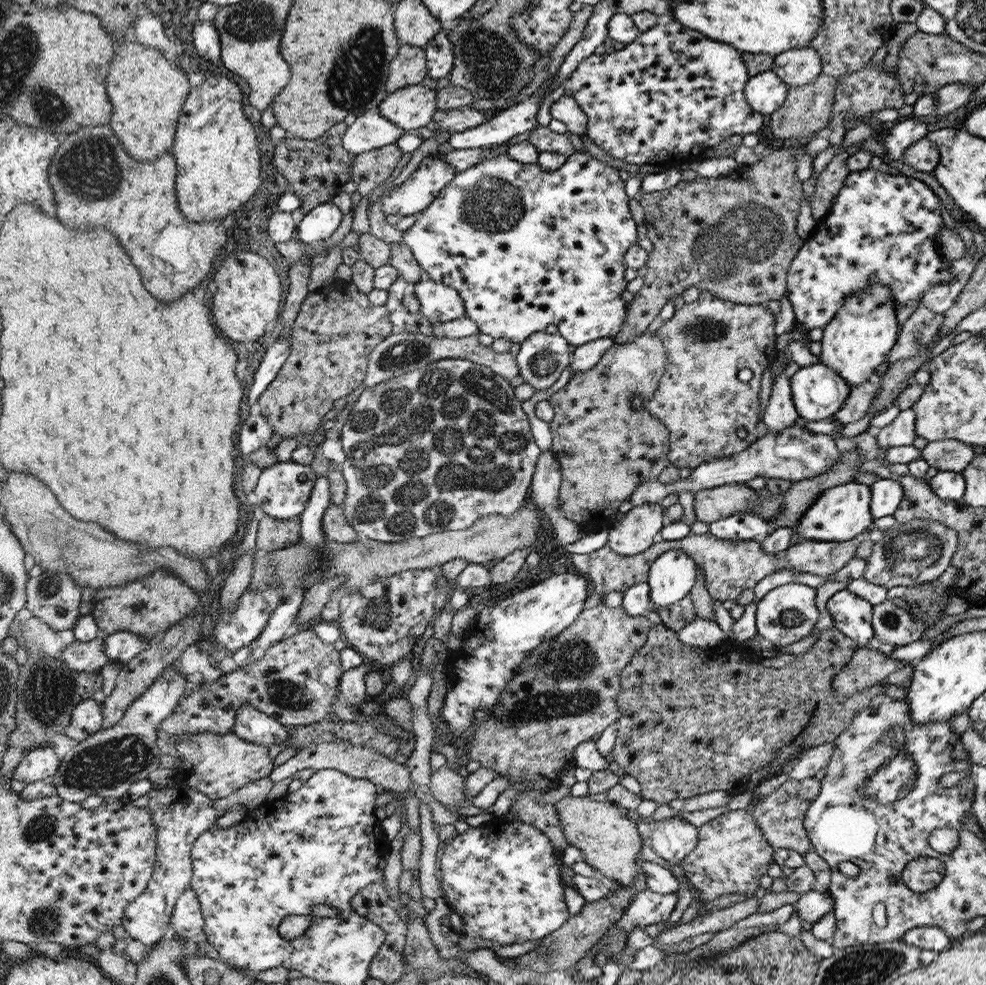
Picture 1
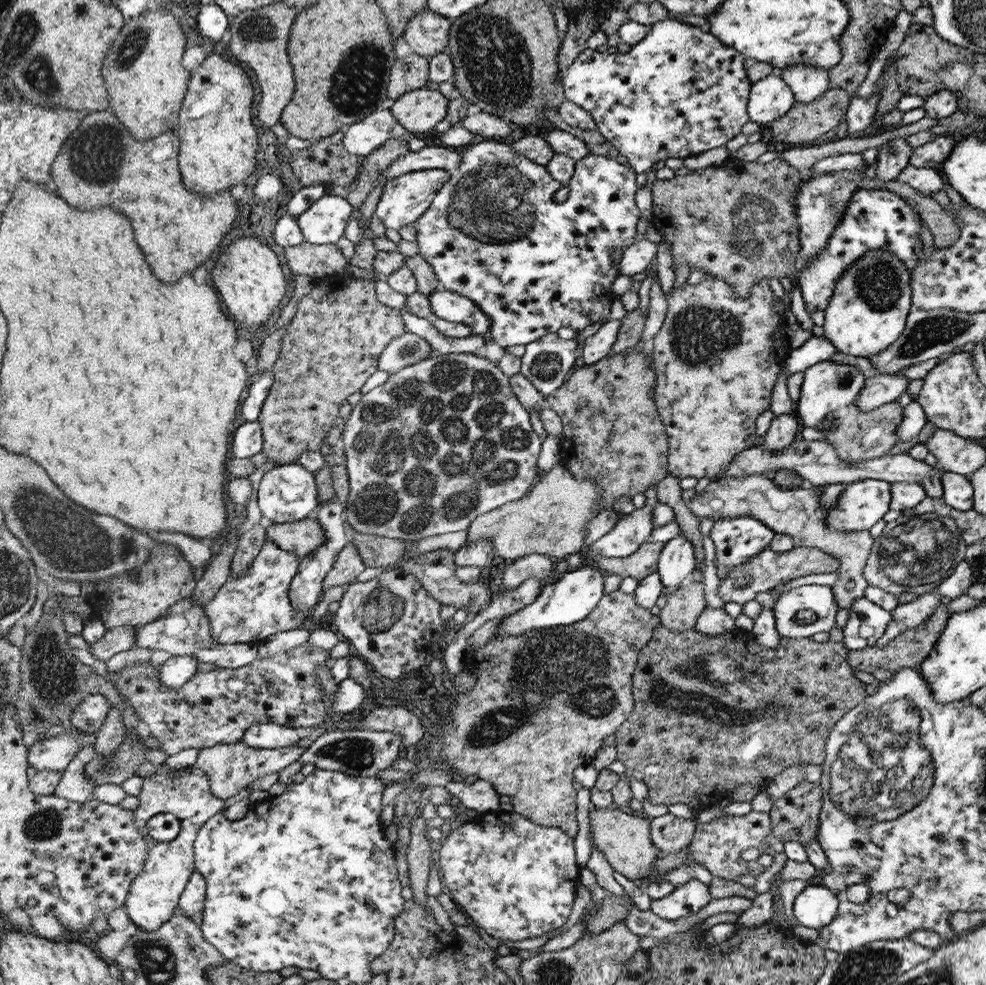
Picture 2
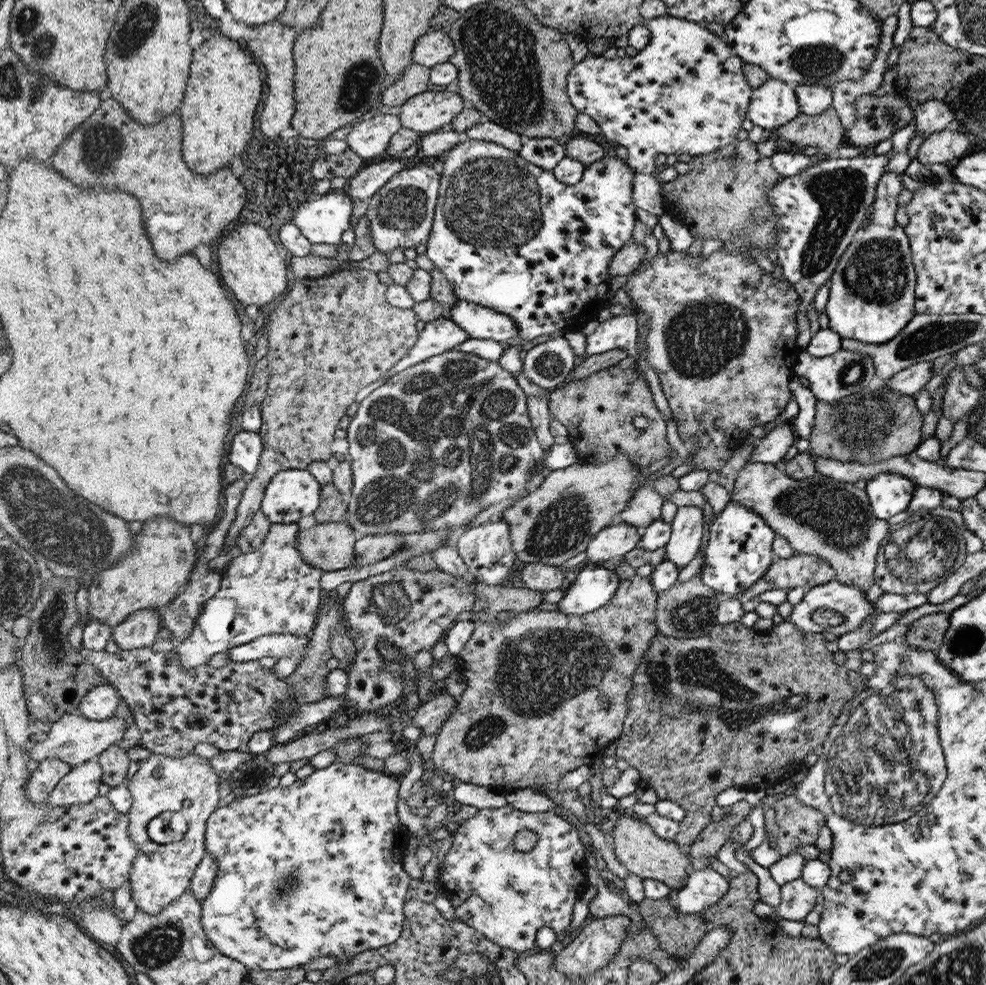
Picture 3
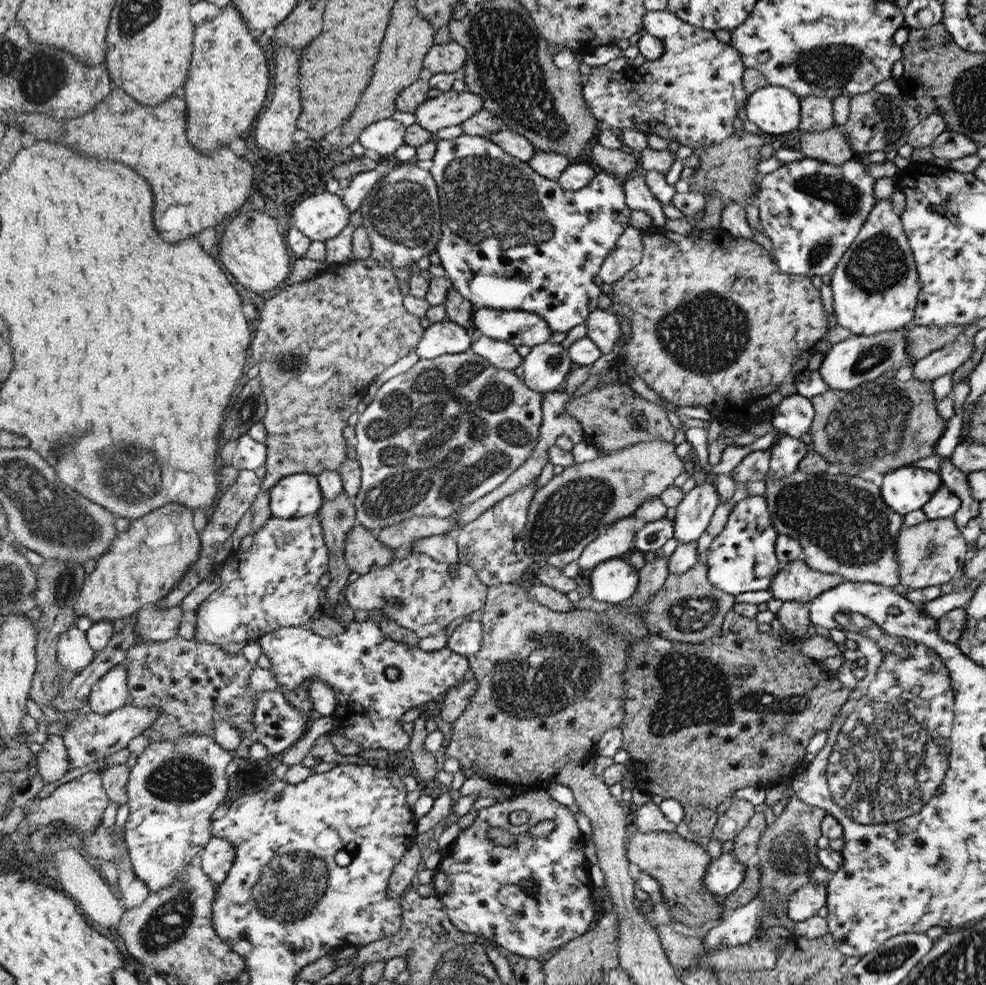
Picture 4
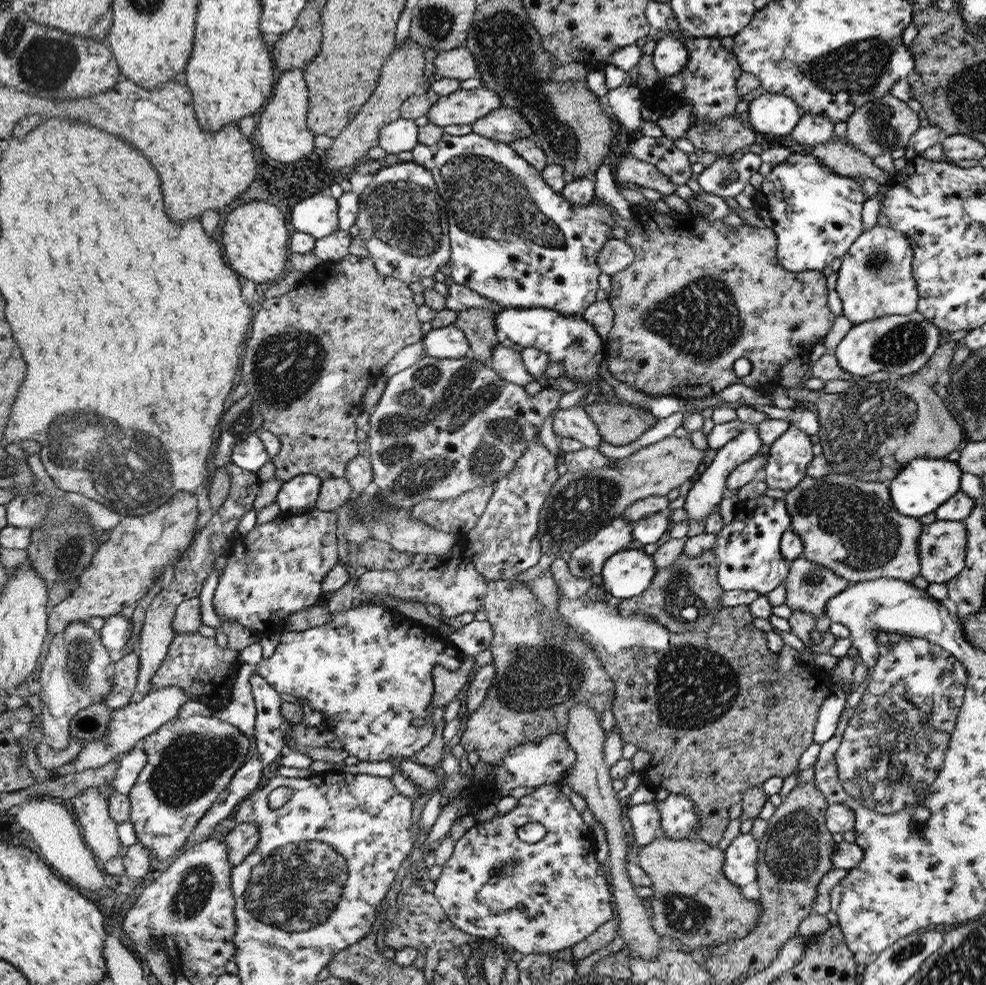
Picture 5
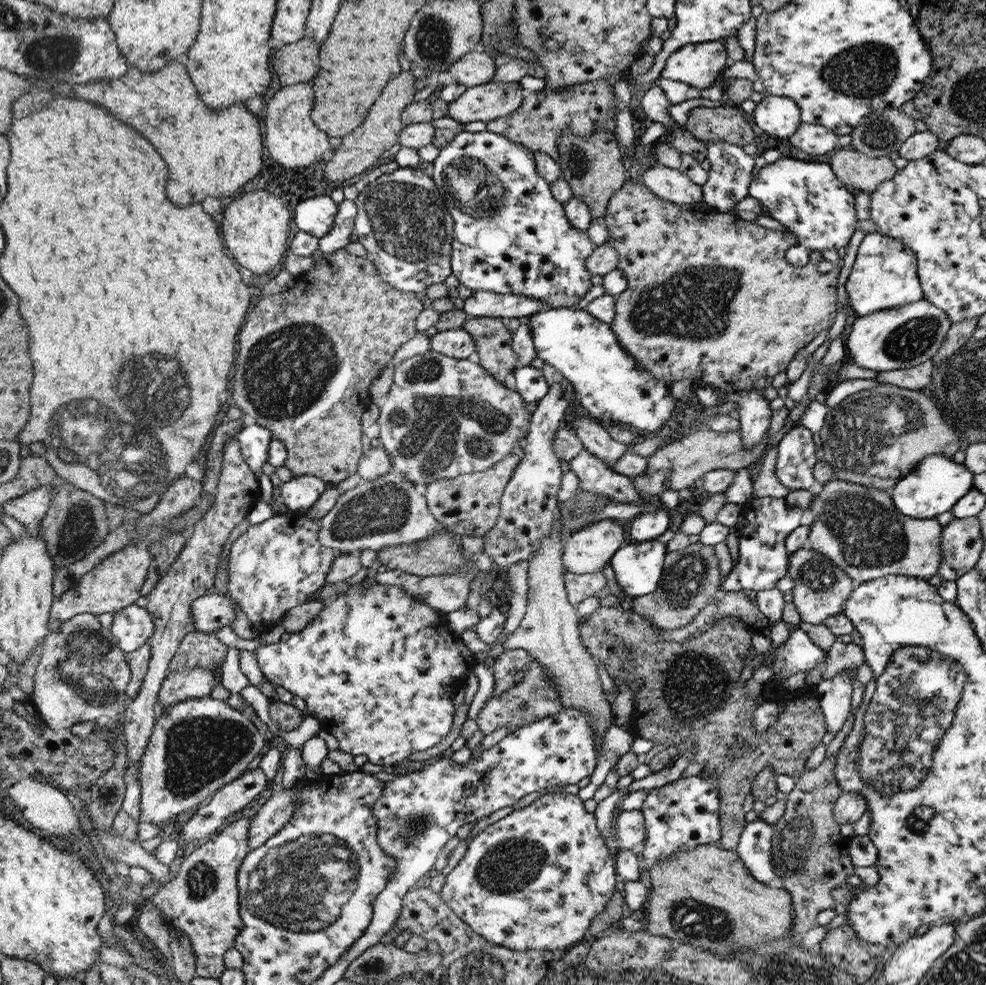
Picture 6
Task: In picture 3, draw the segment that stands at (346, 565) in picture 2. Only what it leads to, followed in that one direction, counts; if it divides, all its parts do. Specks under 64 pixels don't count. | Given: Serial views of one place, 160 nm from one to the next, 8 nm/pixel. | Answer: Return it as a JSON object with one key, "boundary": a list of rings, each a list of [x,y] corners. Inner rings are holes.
{"boundary":[[[375,534],[359,535],[354,546],[355,561],[354,567],[372,565],[376,562],[388,559],[405,544],[406,534]]]}

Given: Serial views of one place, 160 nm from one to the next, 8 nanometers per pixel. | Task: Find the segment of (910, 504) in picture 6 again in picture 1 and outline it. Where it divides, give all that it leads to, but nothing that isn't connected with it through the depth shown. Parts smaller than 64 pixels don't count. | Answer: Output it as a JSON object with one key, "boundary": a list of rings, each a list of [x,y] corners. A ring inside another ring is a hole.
{"boundary":[[[856,481],[823,491],[796,525],[800,541],[834,543],[853,540],[856,538],[855,536],[861,535],[862,532],[874,525],[874,519],[870,515],[870,500],[872,500],[870,486],[865,486]]]}

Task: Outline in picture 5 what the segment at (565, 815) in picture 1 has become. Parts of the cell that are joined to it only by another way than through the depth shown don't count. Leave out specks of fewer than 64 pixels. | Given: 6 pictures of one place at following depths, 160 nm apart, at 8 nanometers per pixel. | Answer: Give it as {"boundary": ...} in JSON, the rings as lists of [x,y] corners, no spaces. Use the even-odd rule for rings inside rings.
{"boundary":[[[660,836],[640,848],[636,863],[653,882],[652,926],[661,937],[672,936],[691,951],[714,944],[726,947],[759,923],[759,900],[742,899],[742,888],[725,876],[725,851],[718,846],[700,839]]]}

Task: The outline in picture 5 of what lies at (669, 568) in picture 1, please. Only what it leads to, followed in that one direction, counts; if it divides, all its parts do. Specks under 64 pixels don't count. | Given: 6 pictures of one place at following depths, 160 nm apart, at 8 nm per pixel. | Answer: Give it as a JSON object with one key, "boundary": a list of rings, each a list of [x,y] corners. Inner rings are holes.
{"boundary":[[[749,424],[747,427],[736,437],[734,440],[727,442],[726,445],[717,450],[715,458],[712,463],[702,473],[700,479],[692,484],[688,496],[686,496],[686,504],[684,504],[684,510],[688,512],[688,519],[690,521],[702,521],[706,519],[712,511],[716,511],[718,504],[722,500],[722,496],[726,492],[726,481],[732,475],[732,472],[736,470],[739,464],[745,463],[748,459],[752,459],[753,456],[760,450],[762,439],[756,430],[755,424]]]}

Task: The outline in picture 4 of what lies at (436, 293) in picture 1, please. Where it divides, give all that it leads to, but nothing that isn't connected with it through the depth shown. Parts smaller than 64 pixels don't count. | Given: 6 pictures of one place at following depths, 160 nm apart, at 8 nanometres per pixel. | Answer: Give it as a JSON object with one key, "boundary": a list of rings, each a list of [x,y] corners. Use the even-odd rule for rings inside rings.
{"boundary":[[[475,309],[473,328],[479,336],[486,335],[516,347],[548,343],[554,333],[543,318],[522,310]]]}

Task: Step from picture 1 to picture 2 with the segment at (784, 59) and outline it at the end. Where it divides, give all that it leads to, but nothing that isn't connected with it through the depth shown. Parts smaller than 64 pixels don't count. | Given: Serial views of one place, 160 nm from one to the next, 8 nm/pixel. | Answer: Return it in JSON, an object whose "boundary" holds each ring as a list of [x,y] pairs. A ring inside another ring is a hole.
{"boundary":[[[794,64],[790,68],[784,68],[781,78],[792,89],[797,102],[813,101],[832,86],[826,70],[810,64]]]}

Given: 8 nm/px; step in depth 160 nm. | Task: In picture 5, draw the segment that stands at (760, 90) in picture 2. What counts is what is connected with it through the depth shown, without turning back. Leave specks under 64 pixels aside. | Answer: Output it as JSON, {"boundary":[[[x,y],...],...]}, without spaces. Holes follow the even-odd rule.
{"boundary":[[[763,91],[749,102],[748,124],[755,132],[788,136],[801,120],[801,109],[793,97]]]}

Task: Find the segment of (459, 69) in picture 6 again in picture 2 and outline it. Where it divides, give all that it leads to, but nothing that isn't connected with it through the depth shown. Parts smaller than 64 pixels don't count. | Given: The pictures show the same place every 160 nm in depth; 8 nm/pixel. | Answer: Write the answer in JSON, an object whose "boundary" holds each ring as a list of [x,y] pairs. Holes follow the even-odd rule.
{"boundary":[[[424,8],[410,21],[404,38],[414,53],[429,60],[446,50],[451,26],[452,20]]]}

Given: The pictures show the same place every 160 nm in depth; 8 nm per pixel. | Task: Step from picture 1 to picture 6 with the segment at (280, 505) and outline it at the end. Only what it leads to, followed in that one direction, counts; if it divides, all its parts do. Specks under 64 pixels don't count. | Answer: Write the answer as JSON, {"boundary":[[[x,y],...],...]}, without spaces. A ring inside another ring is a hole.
{"boundary":[[[303,475],[279,487],[284,505],[291,511],[306,513],[324,494],[329,484],[320,477]]]}

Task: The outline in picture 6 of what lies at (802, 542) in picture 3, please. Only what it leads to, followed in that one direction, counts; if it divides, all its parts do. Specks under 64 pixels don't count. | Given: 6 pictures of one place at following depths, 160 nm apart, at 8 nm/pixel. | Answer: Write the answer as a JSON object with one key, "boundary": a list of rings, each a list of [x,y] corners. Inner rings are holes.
{"boundary":[[[839,479],[830,480],[822,485],[818,496],[814,496],[809,509],[814,522],[810,524],[807,547],[827,557],[858,583],[892,574],[930,579],[940,570],[943,527],[936,519],[916,519],[905,516],[893,504],[890,490],[852,484]]]}

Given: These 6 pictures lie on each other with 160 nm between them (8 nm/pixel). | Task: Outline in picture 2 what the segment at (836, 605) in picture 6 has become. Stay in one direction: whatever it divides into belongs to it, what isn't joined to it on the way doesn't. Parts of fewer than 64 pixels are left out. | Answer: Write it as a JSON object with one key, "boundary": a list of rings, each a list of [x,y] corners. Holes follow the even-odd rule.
{"boundary":[[[796,546],[788,552],[773,552],[766,548],[764,552],[756,554],[754,558],[750,558],[748,562],[735,566],[724,577],[719,584],[718,594],[724,602],[737,602],[744,604],[754,599],[758,592],[769,592],[775,586],[800,578],[800,576],[808,576],[808,574],[828,574],[828,572],[840,571],[841,564],[830,554],[818,550],[818,548],[808,548],[806,546]]]}

